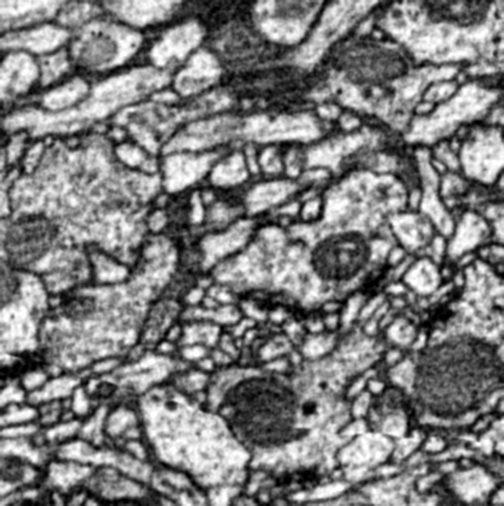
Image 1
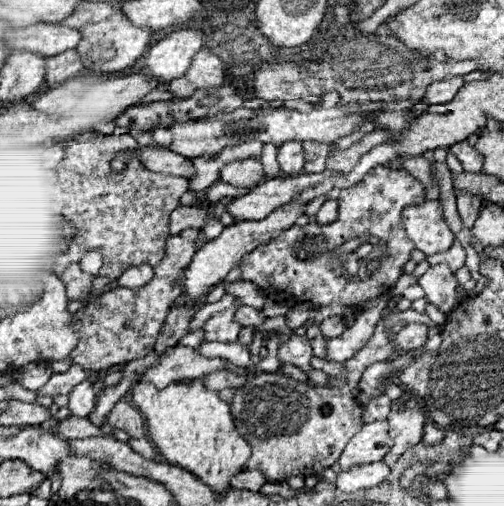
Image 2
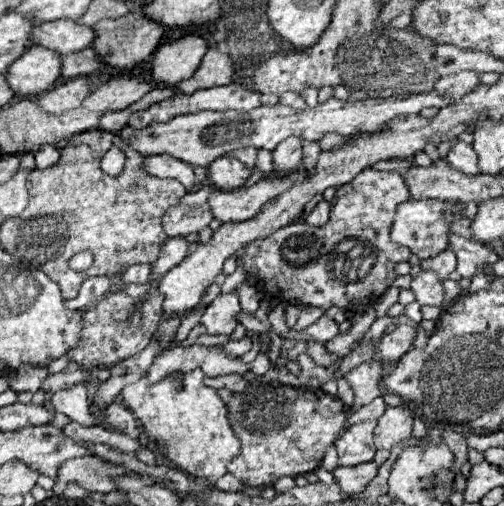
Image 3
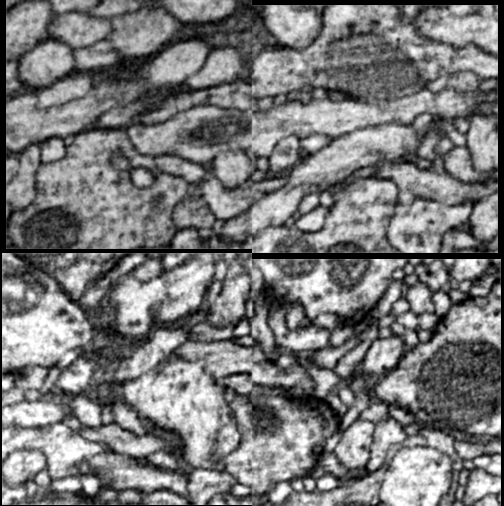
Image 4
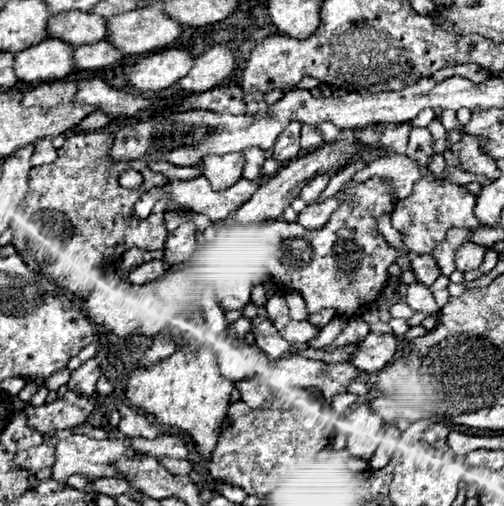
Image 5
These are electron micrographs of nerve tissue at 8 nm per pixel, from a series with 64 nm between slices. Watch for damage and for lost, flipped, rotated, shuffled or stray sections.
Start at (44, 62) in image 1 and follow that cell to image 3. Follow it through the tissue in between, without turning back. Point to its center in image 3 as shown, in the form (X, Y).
(85, 63)

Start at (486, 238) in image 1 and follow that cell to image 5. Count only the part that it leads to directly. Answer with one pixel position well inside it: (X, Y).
(494, 197)

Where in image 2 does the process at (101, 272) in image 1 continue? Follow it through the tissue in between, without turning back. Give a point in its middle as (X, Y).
(136, 277)

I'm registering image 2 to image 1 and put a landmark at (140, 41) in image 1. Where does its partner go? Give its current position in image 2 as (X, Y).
(141, 44)

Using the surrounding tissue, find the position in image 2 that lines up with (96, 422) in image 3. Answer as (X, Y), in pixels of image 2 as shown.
(104, 421)

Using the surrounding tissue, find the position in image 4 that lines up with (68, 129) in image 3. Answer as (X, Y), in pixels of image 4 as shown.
(74, 125)

